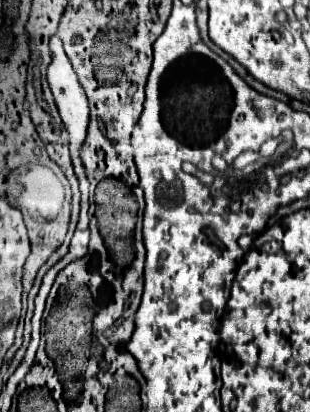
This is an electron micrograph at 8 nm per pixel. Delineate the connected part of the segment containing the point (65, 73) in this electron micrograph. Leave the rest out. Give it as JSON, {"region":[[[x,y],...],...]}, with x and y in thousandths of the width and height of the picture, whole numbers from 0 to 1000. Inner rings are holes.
{"region":[[[171,85],[158,95],[158,119],[165,119],[165,153],[152,163],[152,197],[158,197],[158,211],[171,221],[171,235],[177,235],[177,250],[184,250],[184,265],[190,265],[190,279],[203,289],[203,303],[223,323],[223,367],[229,367],[229,386],[235,386],[235,405],[255,405],[248,425],[255,430],[274,430],[268,425],[268,400],[261,400],[261,386],[255,386],[255,357],[274,337],[274,318],[281,318],[281,299],[287,299],[287,260],[281,260],[281,235],[274,235],[274,221],[268,211],[255,206],[248,197],[248,182],[203,124],[203,109],[197,109],[197,95],[184,85]]]}

